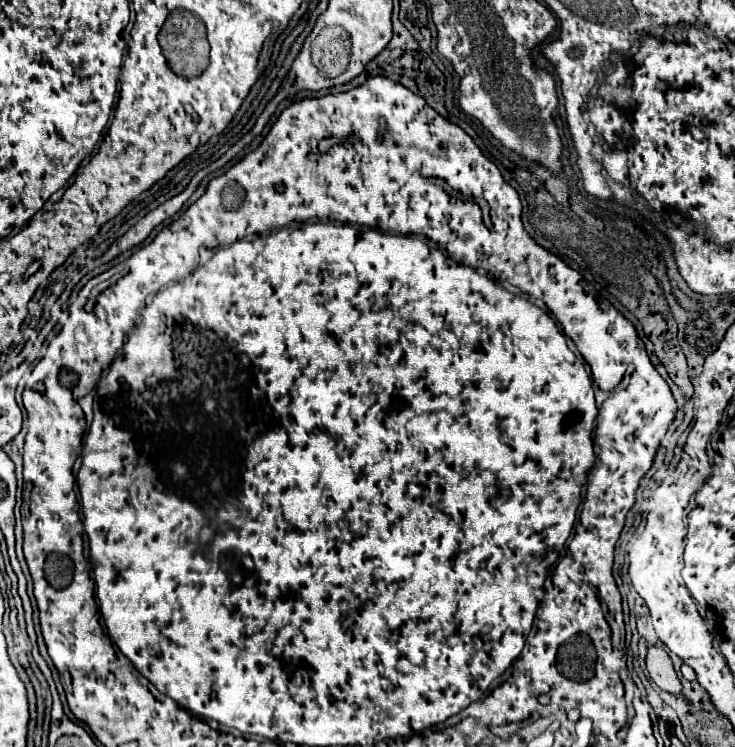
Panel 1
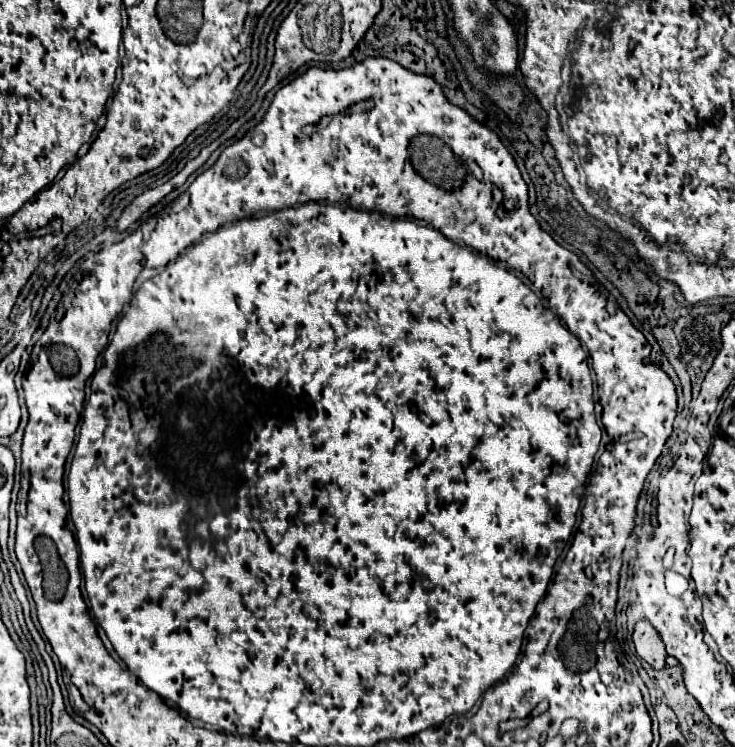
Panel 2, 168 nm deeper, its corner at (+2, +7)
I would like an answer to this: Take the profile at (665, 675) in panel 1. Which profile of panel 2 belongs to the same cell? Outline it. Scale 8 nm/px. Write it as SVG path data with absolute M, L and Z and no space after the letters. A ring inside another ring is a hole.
M640 621L634 629L634 647L636 647L636 653L646 661L650 663L654 669L664 669L666 667L666 649L664 649L664 643L658 635L658 631L648 623L648 621Z

